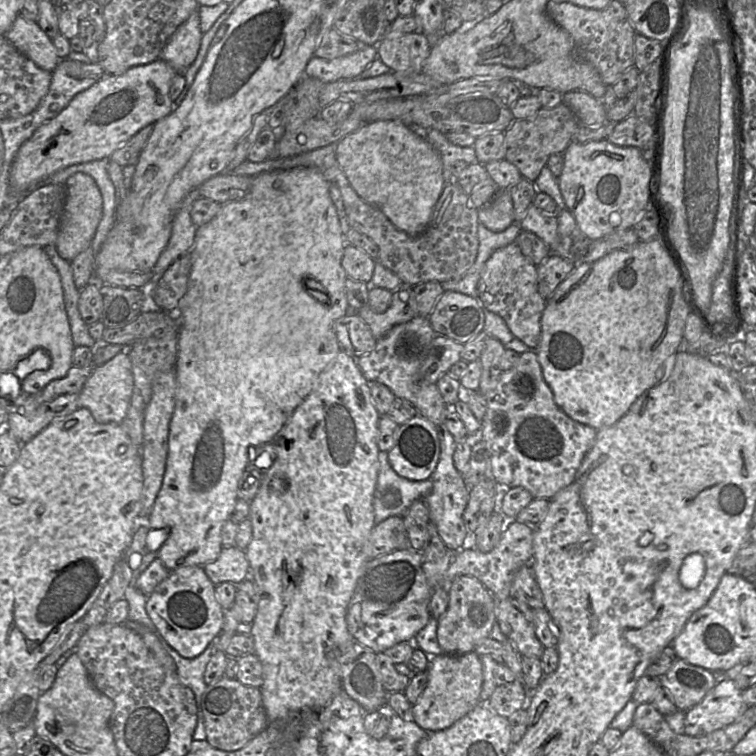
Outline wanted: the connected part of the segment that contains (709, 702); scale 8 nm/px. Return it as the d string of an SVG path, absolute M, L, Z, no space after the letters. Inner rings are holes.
M732 679L718 680L697 705L685 712L685 734L699 736L723 728L734 722L747 708L742 691Z

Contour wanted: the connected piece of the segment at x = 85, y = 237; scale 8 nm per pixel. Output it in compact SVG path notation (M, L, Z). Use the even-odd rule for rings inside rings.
M83 172L71 175L64 186L66 199L55 247L60 257L71 262L80 252L91 246L102 218L103 199L95 180Z

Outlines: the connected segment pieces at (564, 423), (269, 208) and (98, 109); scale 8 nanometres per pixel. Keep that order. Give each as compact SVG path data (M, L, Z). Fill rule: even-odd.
M536 351L522 353L517 365L502 374L486 400L480 438L489 450L490 476L496 484L523 487L533 498L550 500L574 481L598 431L573 420L556 404L543 377Z
M295 167L289 170L274 170L274 171L266 171L262 172L252 179L252 184L250 191L248 194L239 201L232 201L222 204L219 212L217 215L208 223L200 226L196 230L195 240L192 248L190 249L189 253L192 259L192 268L188 280L188 287L185 295L179 301L178 305L178 339L177 339L177 358L176 358L176 393L175 393L175 407L174 412L172 415L171 423L170 423L170 430L169 430L169 451L166 463L166 470L164 473L162 487L158 493L156 498L155 504L151 513L148 516L147 523L156 530L165 529L168 531L168 538L163 543L162 547L158 552L158 558L163 562L165 567L169 571L174 571L181 567L186 566L204 566L205 564L215 561L221 554L223 547L222 544L222 528L225 523L229 520L232 512L234 510L235 504L238 501L237 497L237 489L238 489L238 482L241 479L246 467L249 464L249 451L251 448L260 447L261 445L265 445L273 441L275 436L282 430L285 424L288 422L289 418L291 417L294 410L297 408L299 404L310 394L312 391L319 375L323 372L327 366L335 359L341 347L338 343L334 332L334 323L335 321L346 315L346 310L348 307L347 298L346 298L346 289L345 289L345 281L348 277L343 266L342 266L342 257L343 257L343 250L346 245L345 236L341 231L341 226L339 222L339 218L337 215L336 208L331 200L329 194L329 187L330 183L325 178L323 172L315 167ZM307 278L306 281L310 279L315 279L321 283L323 287L327 290L328 296L328 303L320 302L314 296L314 289L305 287L304 280Z
M161 58L147 64L134 66L122 74L106 75L91 87L73 97L70 103L53 119L41 125L19 148L10 171L10 184L17 194L25 194L38 182L68 166L109 159L112 153L132 138L142 128L155 124L174 110L169 91L177 74Z

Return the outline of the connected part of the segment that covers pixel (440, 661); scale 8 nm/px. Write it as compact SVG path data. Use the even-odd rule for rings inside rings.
M469 652L460 655L427 654L428 682L427 686L412 707L414 721L428 732L444 730L474 709L481 701L480 694L483 684L483 667L480 655Z

